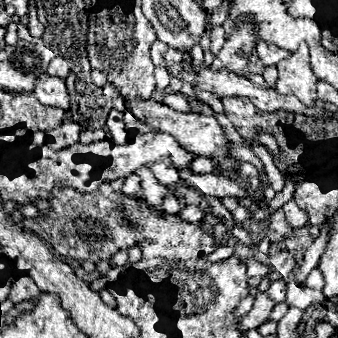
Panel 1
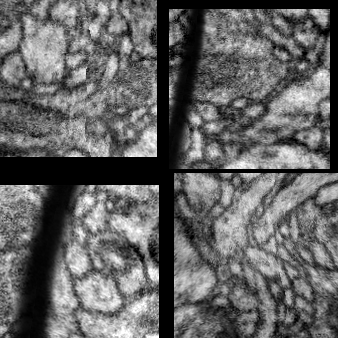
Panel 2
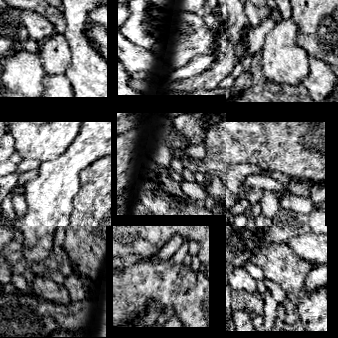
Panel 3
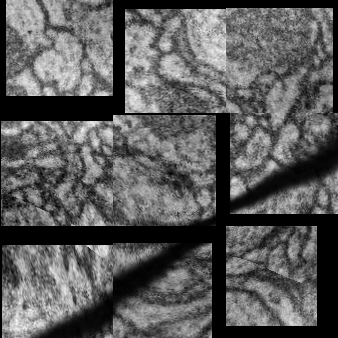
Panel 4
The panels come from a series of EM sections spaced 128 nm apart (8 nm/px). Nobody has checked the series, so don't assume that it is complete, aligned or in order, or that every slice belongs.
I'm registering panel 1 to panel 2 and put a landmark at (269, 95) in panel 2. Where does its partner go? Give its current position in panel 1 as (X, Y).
(50, 254)

